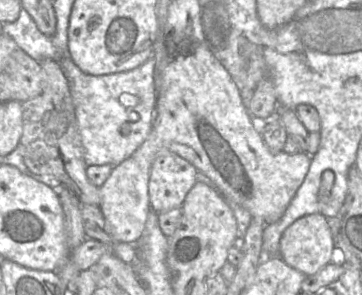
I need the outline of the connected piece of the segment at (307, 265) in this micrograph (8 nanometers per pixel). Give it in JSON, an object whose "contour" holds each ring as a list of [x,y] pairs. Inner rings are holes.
{"contour":[[[320,213],[297,219],[281,236],[279,257],[306,276],[336,260],[331,220]]]}

